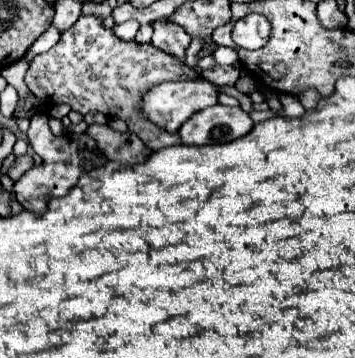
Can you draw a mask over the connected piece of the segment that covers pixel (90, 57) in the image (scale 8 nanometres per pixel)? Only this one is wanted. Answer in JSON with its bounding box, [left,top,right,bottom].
[25,16,201,150]

